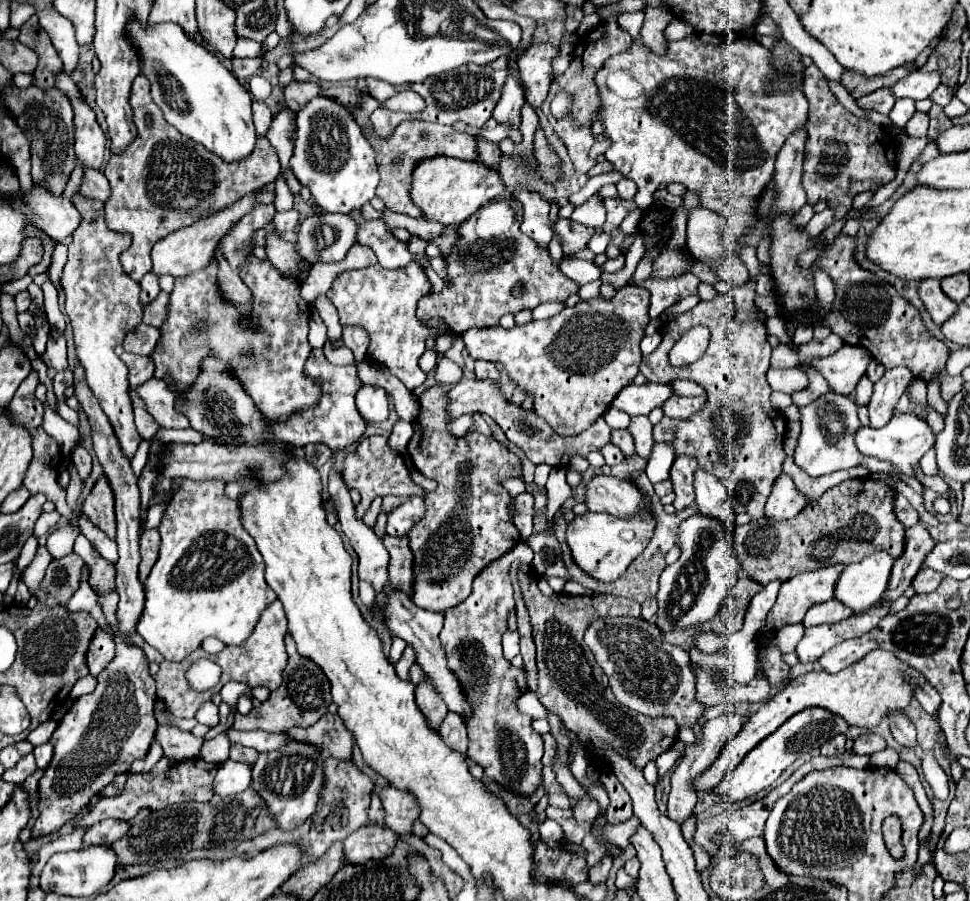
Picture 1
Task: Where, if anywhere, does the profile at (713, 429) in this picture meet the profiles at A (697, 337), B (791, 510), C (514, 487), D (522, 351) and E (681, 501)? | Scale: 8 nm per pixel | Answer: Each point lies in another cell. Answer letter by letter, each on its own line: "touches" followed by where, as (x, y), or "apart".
A: touches (680, 338)
B: touches (769, 495)
C: apart
D: touches (640, 363)
E: touches (690, 457)

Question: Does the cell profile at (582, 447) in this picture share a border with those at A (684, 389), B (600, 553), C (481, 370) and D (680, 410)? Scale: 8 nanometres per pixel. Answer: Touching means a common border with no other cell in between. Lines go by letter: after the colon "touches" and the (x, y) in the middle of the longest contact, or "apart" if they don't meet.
A: apart
B: apart
C: touches (487, 379)
D: apart

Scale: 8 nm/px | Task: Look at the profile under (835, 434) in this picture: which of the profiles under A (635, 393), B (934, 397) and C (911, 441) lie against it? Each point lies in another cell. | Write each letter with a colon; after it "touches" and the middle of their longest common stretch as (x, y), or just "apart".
A: apart
B: apart
C: touches (877, 457)

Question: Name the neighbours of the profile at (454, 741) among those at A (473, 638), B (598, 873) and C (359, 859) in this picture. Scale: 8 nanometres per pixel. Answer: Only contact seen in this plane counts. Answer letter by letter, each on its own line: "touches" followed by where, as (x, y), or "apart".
A: touches (467, 736)
B: apart
C: apart

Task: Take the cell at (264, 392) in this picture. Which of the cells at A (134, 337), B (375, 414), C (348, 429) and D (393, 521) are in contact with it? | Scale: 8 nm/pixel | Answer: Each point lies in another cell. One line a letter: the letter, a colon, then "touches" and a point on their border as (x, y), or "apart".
A: touches (157, 342)
B: apart
C: touches (315, 384)
D: apart

